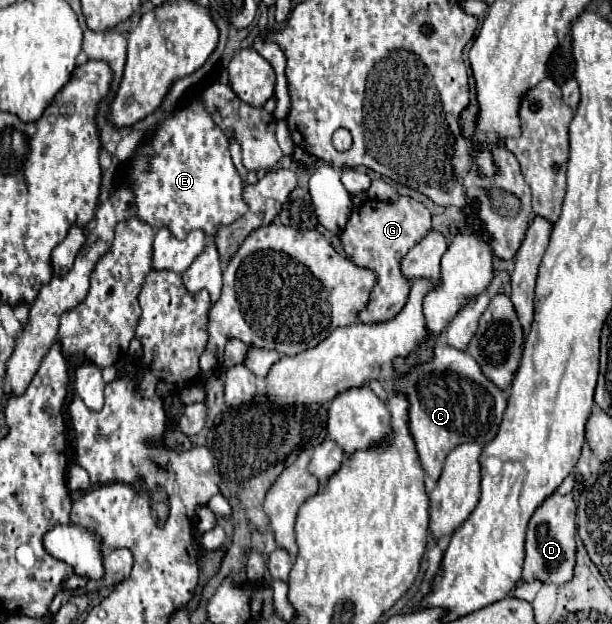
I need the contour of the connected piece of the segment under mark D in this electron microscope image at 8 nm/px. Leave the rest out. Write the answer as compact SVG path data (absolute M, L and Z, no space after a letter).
M553 492L531 516L525 538L525 566L521 580L541 580L543 584L565 584L573 578L575 552L577 552L577 526L575 526L575 500L573 494Z

